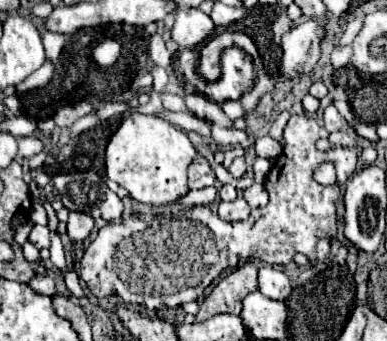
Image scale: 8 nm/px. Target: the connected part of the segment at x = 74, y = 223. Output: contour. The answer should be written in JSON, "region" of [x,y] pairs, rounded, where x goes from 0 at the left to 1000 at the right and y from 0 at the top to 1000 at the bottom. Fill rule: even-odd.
{"region":[[[183,625],[173,642],[173,695],[183,701],[183,713],[199,707],[220,707],[240,672],[240,636],[220,630],[220,625]]]}

